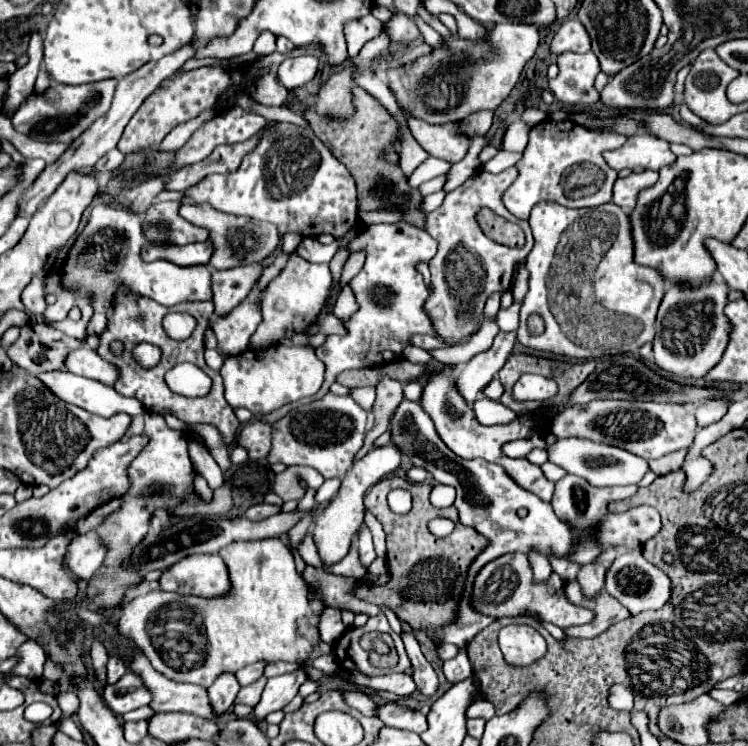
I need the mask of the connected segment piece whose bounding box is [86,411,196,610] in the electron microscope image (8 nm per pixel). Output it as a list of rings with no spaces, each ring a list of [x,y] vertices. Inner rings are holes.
[[[147,411],[144,416],[144,434],[147,435],[148,446],[130,462],[128,466],[128,478],[130,478],[130,488],[122,496],[122,506],[120,510],[108,514],[104,522],[94,530],[106,548],[106,558],[96,574],[88,580],[86,588],[86,598],[90,604],[98,604],[104,610],[118,608],[124,602],[124,594],[130,586],[138,586],[142,582],[140,570],[132,570],[130,564],[130,554],[134,546],[148,534],[150,520],[156,510],[166,510],[170,512],[176,508],[178,502],[186,494],[194,492],[194,468],[188,458],[188,440],[186,434],[180,430],[168,428],[162,415]]]

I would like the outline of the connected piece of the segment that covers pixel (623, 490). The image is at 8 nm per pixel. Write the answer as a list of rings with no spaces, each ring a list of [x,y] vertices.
[[[566,474],[560,482],[556,482],[556,490],[554,490],[554,498],[552,498],[552,506],[554,512],[564,518],[568,524],[572,524],[576,530],[580,530],[582,534],[594,532],[596,522],[600,522],[606,514],[606,504],[612,500],[622,500],[622,498],[630,498],[634,492],[638,490],[638,486],[610,486],[610,488],[596,488],[590,486],[584,478],[574,476],[574,474]]]

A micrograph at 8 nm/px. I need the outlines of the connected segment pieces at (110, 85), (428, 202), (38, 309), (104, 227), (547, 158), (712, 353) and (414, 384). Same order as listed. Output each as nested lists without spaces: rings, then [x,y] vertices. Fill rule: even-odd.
[[[116,80],[92,82],[84,86],[52,84],[44,94],[30,94],[20,110],[12,116],[14,130],[38,142],[64,142],[72,144],[96,118],[104,116],[112,104]]]
[[[440,190],[440,192],[434,192],[434,194],[428,194],[428,196],[424,198],[424,202],[422,202],[422,208],[424,208],[426,212],[432,212],[432,210],[436,210],[436,208],[440,206],[440,202],[444,200],[444,196],[446,196],[446,192],[444,192],[444,190]]]
[[[36,276],[32,282],[24,288],[22,292],[22,302],[32,314],[42,314],[46,310],[46,300],[44,300],[44,284],[42,278]]]
[[[98,204],[90,212],[90,220],[86,228],[76,236],[74,246],[70,248],[68,256],[64,258],[60,266],[60,282],[66,286],[66,282],[76,280],[80,288],[88,290],[88,296],[92,298],[94,316],[88,324],[88,334],[100,336],[106,326],[106,314],[114,306],[114,294],[108,292],[108,286],[114,286],[116,290],[126,288],[132,294],[142,294],[152,300],[156,300],[162,306],[174,306],[186,300],[210,300],[210,268],[204,266],[176,266],[166,260],[156,262],[144,262],[140,258],[142,248],[150,244],[150,240],[142,232],[142,220],[136,212],[130,208],[112,208],[110,204]],[[108,262],[120,262],[118,268],[110,274],[110,284],[104,284],[104,280],[96,278],[98,266],[108,266]]]
[[[544,120],[530,130],[528,146],[516,162],[518,178],[504,192],[504,206],[518,218],[526,220],[530,210],[540,200],[552,200],[568,208],[584,208],[606,204],[612,198],[612,186],[618,174],[604,162],[602,152],[614,150],[626,142],[626,136],[592,132],[574,120],[552,122]]]
[[[708,280],[700,288],[680,290],[672,286],[658,308],[656,318],[656,338],[652,342],[654,364],[668,372],[674,380],[682,378],[702,378],[706,376],[722,358],[728,344],[730,322],[724,316],[724,306],[728,304],[728,286]]]
[[[412,381],[410,384],[403,386],[404,398],[412,401],[420,401],[422,396],[423,386],[419,381]],[[418,388],[418,390],[416,390]],[[418,392],[418,394],[416,394]]]

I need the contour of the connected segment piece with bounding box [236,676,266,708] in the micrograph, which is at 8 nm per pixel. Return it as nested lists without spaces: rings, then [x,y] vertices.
[[[262,676],[260,680],[256,680],[254,684],[246,686],[240,690],[240,694],[236,696],[236,702],[238,704],[248,704],[248,706],[256,706],[260,702],[260,696],[262,696],[262,690],[264,690],[264,684],[266,684],[266,678]]]

